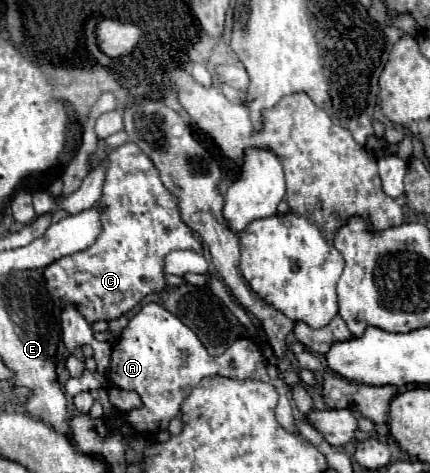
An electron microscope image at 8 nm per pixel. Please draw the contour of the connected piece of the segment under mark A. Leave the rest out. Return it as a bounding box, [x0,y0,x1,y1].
[108,302,298,434]

